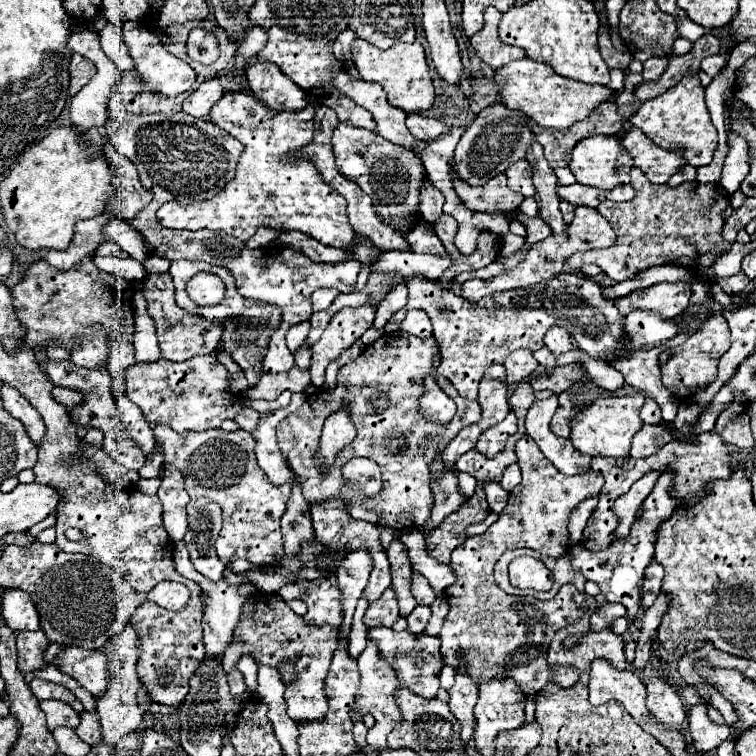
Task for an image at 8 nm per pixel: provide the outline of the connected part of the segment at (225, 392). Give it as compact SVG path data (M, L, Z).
M197 355L183 363L159 359L155 363L135 363L125 373L127 397L143 411L149 423L165 423L175 431L205 431L217 429L221 421L235 419L243 407L267 413L285 407L291 401L291 391L283 391L275 401L255 401L229 391L229 373L215 355Z

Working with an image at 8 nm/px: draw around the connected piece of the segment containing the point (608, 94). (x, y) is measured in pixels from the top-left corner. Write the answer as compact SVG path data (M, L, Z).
M529 57L521 61L511 61L509 65L495 71L497 89L501 93L501 101L511 107L527 113L537 125L543 127L555 127L565 129L571 127L575 121L583 121L599 107L599 103L605 103L609 99L615 99L617 93L605 85L589 85L583 81L567 79L551 71L551 65L533 61Z

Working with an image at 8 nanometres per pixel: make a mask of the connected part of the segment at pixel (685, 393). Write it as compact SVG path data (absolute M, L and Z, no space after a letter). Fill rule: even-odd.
M721 313L713 315L711 319L707 319L707 323L703 323L703 327L695 335L691 335L691 339L671 349L671 359L661 367L663 385L671 393L681 395L683 399L691 399L691 391L695 391L697 385L705 387L705 383L711 383L717 379L717 361L727 351L729 345L731 341L729 341L727 321L723 319Z

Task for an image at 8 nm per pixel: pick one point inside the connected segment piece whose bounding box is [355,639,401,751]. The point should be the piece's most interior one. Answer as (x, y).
(379, 681)

